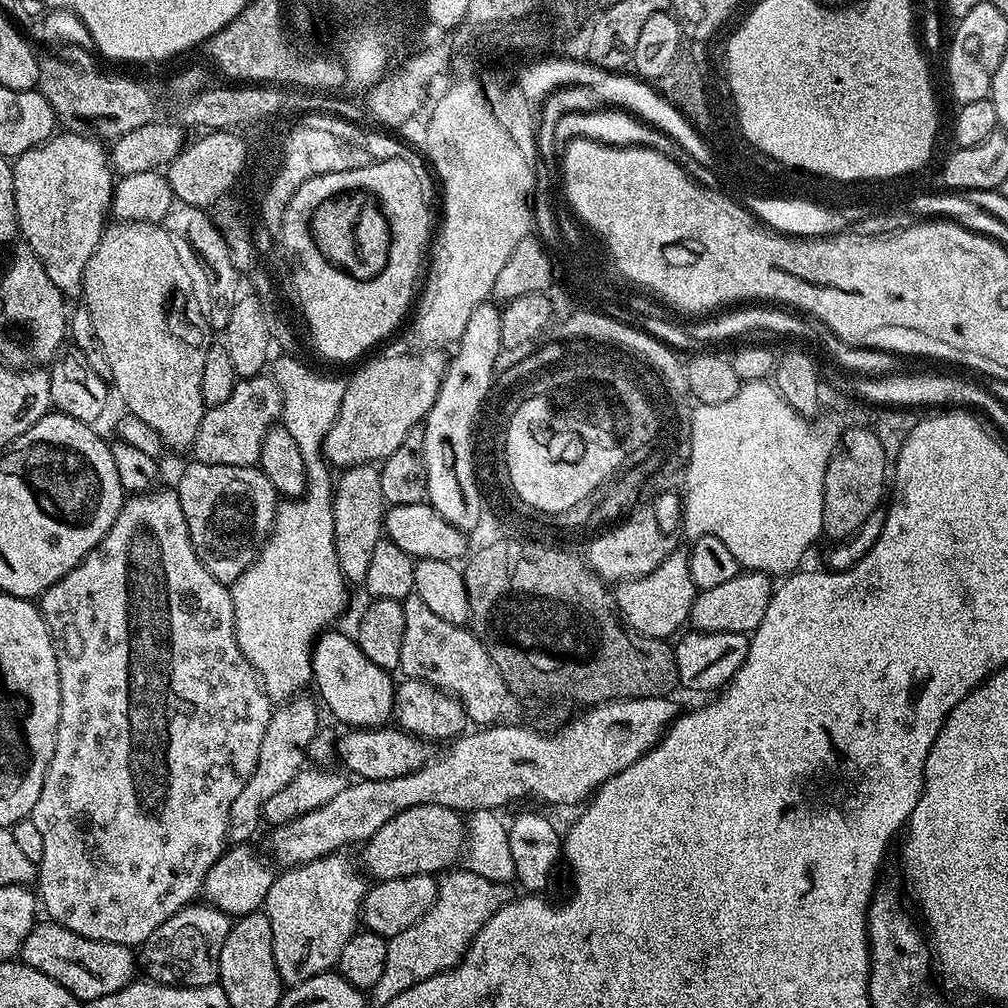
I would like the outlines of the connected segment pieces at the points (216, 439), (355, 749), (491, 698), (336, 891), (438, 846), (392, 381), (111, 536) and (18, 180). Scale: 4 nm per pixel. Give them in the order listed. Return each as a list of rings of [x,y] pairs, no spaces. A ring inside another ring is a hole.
[[[271,375],[246,376],[237,379],[234,394],[222,406],[207,409],[198,426],[190,452],[199,463],[218,466],[253,466],[260,459],[262,440],[281,419],[284,396]]]
[[[381,726],[379,728],[353,728],[345,731],[344,737],[336,740],[335,755],[340,756],[340,760],[345,764],[343,767],[349,773],[353,772],[353,777],[361,780],[385,780],[386,778],[402,778],[402,774],[410,774],[414,770],[421,768],[423,764],[433,759],[433,745],[427,740],[422,740],[418,736],[411,736],[396,726]]]
[[[418,595],[402,601],[406,614],[406,631],[402,634],[399,671],[409,680],[421,680],[450,693],[466,710],[469,721],[476,726],[492,726],[501,719],[510,693],[499,668],[497,657],[465,625],[438,618]]]
[[[333,854],[318,858],[314,862],[297,864],[294,868],[281,871],[281,876],[279,873],[272,881],[263,911],[270,922],[274,938],[274,962],[285,985],[301,984],[306,982],[306,978],[314,978],[318,974],[335,969],[339,965],[342,950],[358,931],[364,896],[370,884],[357,861],[355,864],[350,857],[344,855],[348,854]]]
[[[427,804],[410,806],[402,814],[394,814],[382,830],[363,845],[362,868],[373,881],[430,876],[455,869],[466,851],[465,817],[455,808]]]
[[[440,350],[417,353],[417,356],[380,356],[369,364],[361,363],[352,381],[345,383],[336,423],[324,439],[324,458],[333,469],[383,462],[427,416],[438,398],[449,357]]]
[[[160,486],[155,490],[129,495],[120,508],[118,518],[114,518],[114,526],[110,526],[106,538],[102,538],[102,542],[98,542],[98,546],[94,546],[94,550],[90,550],[90,554],[86,554],[83,562],[74,566],[74,570],[70,570],[70,574],[66,574],[57,584],[50,586],[40,595],[38,607],[41,614],[44,615],[44,621],[52,635],[54,650],[58,658],[58,682],[60,683],[60,713],[58,714],[58,738],[54,742],[54,758],[50,758],[50,766],[46,770],[46,778],[42,782],[42,794],[38,794],[38,802],[30,817],[34,826],[38,826],[38,830],[42,834],[44,847],[42,862],[38,866],[38,885],[40,884],[38,900],[43,911],[44,908],[48,911],[46,913],[47,919],[66,926],[66,930],[74,930],[74,934],[82,934],[82,938],[140,946],[143,945],[146,938],[150,938],[150,934],[154,934],[154,930],[158,930],[158,926],[162,926],[162,922],[166,922],[166,918],[170,918],[180,908],[187,908],[197,899],[198,893],[203,889],[204,879],[210,866],[214,866],[214,862],[218,862],[220,855],[225,852],[230,806],[234,806],[234,798],[238,798],[238,794],[242,794],[242,786],[246,786],[246,782],[250,782],[250,774],[254,774],[254,766],[258,766],[258,750],[262,750],[262,738],[266,738],[266,726],[270,726],[274,702],[266,694],[263,684],[260,683],[260,676],[252,669],[252,663],[248,661],[246,654],[242,654],[236,641],[232,593],[225,585],[218,583],[212,577],[210,570],[206,570],[206,566],[202,566],[198,554],[194,554],[194,546],[190,542],[190,534],[186,530],[186,518],[182,514],[182,502],[171,487],[163,488]]]
[[[64,130],[52,135],[45,144],[34,146],[15,157],[12,173],[14,202],[18,210],[16,221],[20,224],[21,236],[42,262],[46,274],[50,274],[50,282],[54,282],[54,286],[58,286],[65,294],[71,294],[75,288],[77,291],[84,282],[86,262],[90,262],[90,254],[94,254],[98,238],[104,233],[104,215],[109,215],[112,206],[114,173],[105,145],[91,136],[80,136],[77,132]]]

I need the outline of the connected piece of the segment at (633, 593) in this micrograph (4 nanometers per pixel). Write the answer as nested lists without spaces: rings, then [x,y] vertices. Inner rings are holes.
[[[677,550],[669,554],[666,562],[662,562],[662,566],[658,566],[653,572],[642,578],[638,578],[638,583],[621,588],[622,614],[632,632],[641,632],[644,636],[657,638],[672,638],[689,623],[692,603],[697,591],[696,583],[690,578],[687,551]]]

